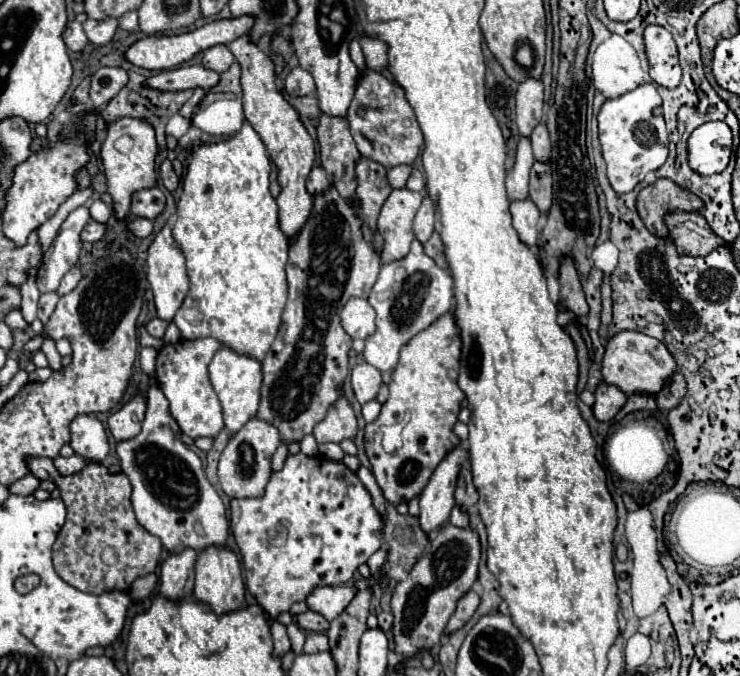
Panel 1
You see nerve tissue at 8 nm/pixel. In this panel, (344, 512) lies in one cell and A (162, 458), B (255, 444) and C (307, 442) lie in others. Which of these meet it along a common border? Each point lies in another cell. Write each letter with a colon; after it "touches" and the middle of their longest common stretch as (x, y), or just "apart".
A: touches (229, 528)
B: touches (255, 497)
C: touches (308, 455)

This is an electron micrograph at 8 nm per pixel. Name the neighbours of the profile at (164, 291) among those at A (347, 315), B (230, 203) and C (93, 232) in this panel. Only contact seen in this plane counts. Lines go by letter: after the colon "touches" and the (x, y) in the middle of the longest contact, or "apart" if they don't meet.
A: apart
B: touches (185, 267)
C: apart

